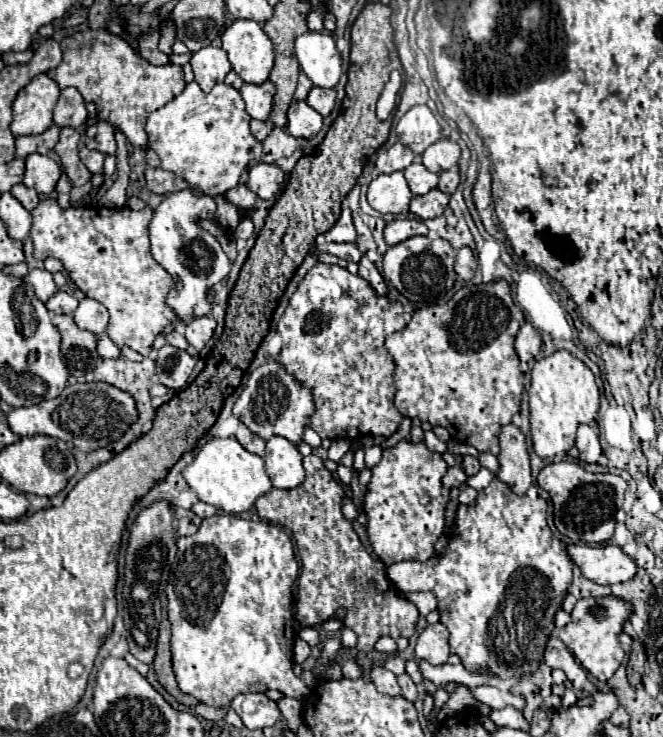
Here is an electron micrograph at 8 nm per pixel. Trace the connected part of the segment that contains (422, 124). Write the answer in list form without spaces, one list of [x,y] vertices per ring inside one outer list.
[[[428,106],[410,108],[396,124],[398,138],[416,156],[420,156],[430,144],[442,138],[442,128]]]

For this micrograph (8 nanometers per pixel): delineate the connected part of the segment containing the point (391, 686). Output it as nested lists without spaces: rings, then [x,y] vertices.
[[[374,666],[372,668],[372,682],[376,684],[376,688],[378,688],[378,692],[380,694],[386,694],[386,696],[402,696],[402,692],[400,692],[400,686],[398,686],[398,682],[396,682],[396,676],[392,674],[392,672],[388,672],[388,670],[384,670],[382,666]]]

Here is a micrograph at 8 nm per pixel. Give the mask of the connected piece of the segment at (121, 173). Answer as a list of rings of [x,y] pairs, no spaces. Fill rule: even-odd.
[[[116,130],[116,160],[118,160],[118,178],[114,182],[114,186],[98,200],[100,206],[108,206],[108,208],[122,208],[126,204],[126,186],[128,186],[128,150],[126,150],[126,136],[122,134],[122,130]]]

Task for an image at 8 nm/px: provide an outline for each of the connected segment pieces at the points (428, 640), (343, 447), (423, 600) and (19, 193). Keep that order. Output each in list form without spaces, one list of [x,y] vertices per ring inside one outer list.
[[[428,624],[416,642],[416,658],[426,660],[430,664],[444,664],[448,662],[450,648],[448,648],[448,632],[444,624]]]
[[[334,440],[330,450],[328,450],[328,458],[334,462],[340,462],[340,458],[350,450],[350,442],[348,440]]]
[[[408,592],[408,594],[402,594],[402,596],[406,596],[406,600],[410,600],[418,608],[420,616],[426,616],[428,612],[438,608],[438,602],[434,600],[432,592]]]
[[[16,184],[16,186],[10,190],[10,194],[12,194],[26,210],[34,210],[36,204],[40,202],[38,192],[34,192],[32,188],[26,188],[24,184]]]

